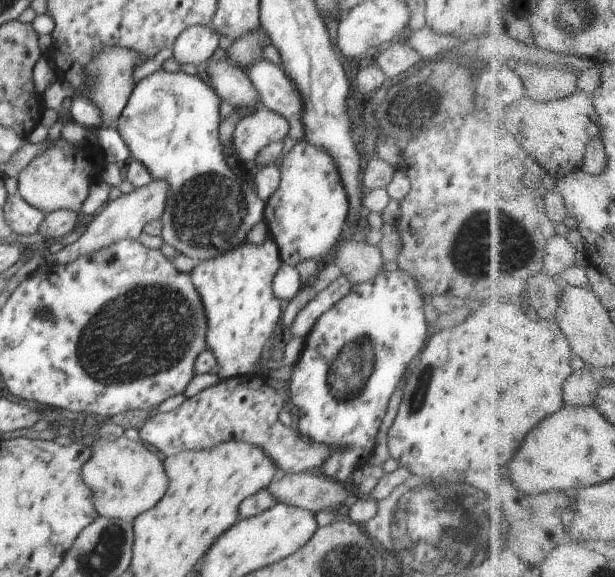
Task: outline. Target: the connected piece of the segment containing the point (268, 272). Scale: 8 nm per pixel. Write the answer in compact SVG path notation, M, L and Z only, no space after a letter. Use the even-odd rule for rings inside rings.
M270 237L259 245L247 241L222 256L201 260L192 269L193 283L199 292L208 328L206 345L217 358L220 379L255 374L257 360L281 319L281 301L273 291L273 278L283 265L277 244Z

